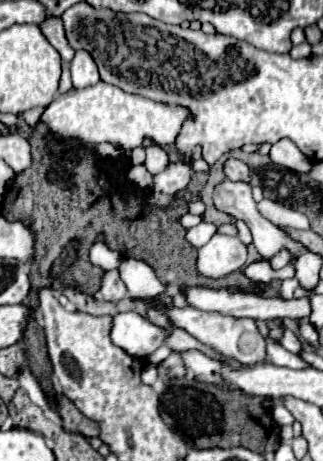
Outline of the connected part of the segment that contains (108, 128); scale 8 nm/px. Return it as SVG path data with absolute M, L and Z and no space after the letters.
M98 82L94 86L76 90L72 88L66 94L60 94L52 100L52 104L42 114L42 122L58 136L78 138L86 144L114 144L124 152L132 152L134 148L144 144L144 138L152 140L160 148L174 144L180 126L192 118L190 110L184 106L168 106L164 102L152 102L150 98L128 94L118 86Z

